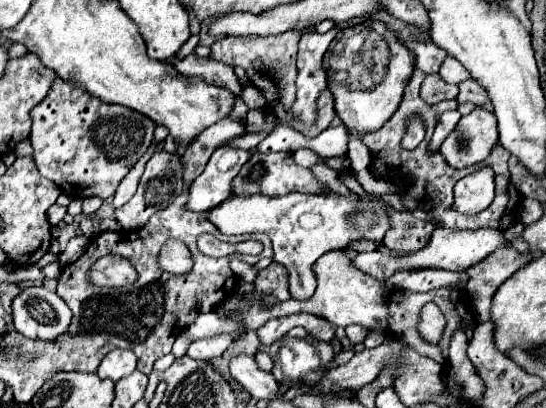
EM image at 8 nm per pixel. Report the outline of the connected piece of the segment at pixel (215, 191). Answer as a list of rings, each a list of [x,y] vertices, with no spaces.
[[[231,146],[217,148],[211,154],[203,174],[199,174],[193,180],[185,208],[191,212],[207,212],[207,208],[213,208],[215,204],[225,200],[231,194],[233,178],[247,160],[249,160],[247,150]]]

